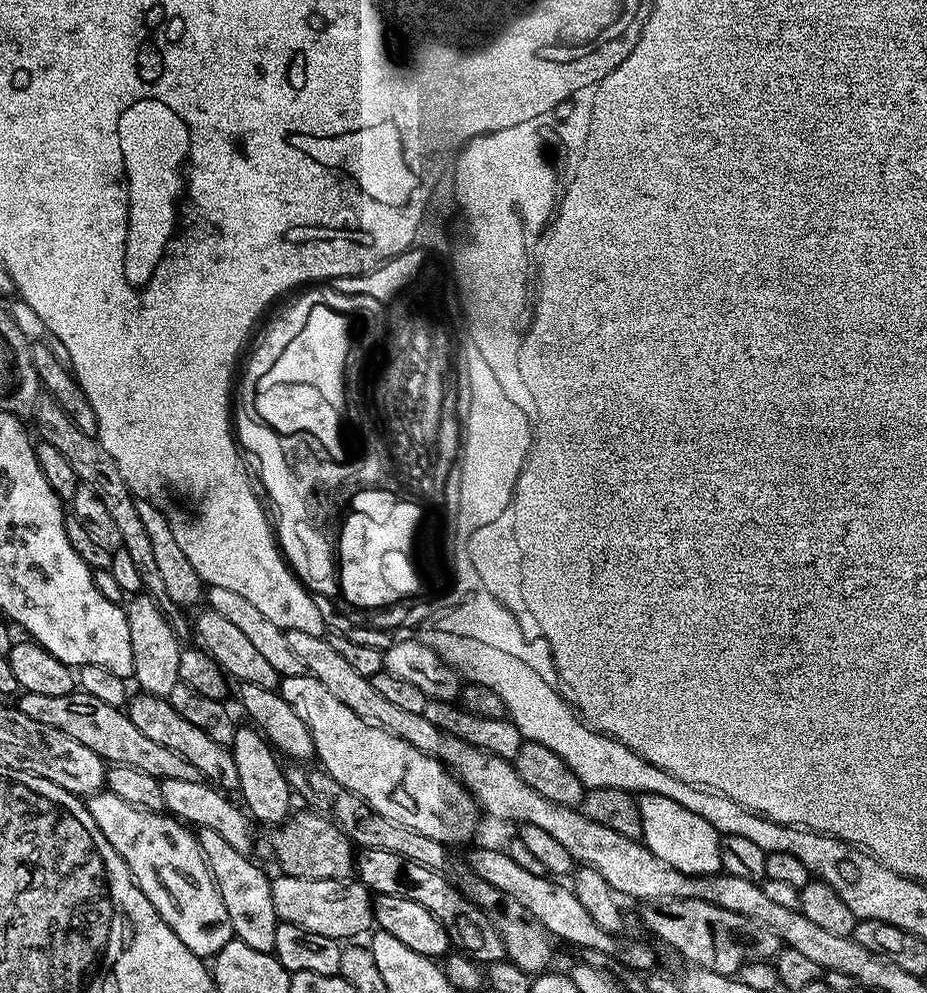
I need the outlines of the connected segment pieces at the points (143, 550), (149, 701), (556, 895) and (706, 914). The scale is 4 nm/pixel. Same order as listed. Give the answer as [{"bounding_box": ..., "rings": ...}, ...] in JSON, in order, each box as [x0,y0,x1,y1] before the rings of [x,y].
[{"bounding_box":[34,395,190,637],"rings":[[[41,395],[34,405],[34,411],[36,411],[36,428],[40,431],[39,439],[53,444],[64,455],[66,462],[70,462],[70,466],[74,466],[74,474],[78,474],[80,483],[90,486],[90,490],[94,490],[94,494],[98,494],[98,498],[102,498],[112,521],[118,526],[122,549],[130,554],[131,560],[138,568],[143,591],[159,602],[160,609],[172,623],[172,629],[176,631],[177,636],[187,637],[187,632],[188,635],[190,632],[189,617],[187,620],[180,613],[183,612],[181,605],[175,604],[166,594],[166,582],[162,582],[158,566],[154,563],[154,549],[150,543],[150,537],[146,534],[146,526],[142,526],[142,518],[138,515],[136,500],[126,486],[122,474],[118,474],[118,466],[114,466],[114,458],[110,458],[110,454],[106,454],[106,450],[96,436],[82,434],[82,430],[78,430],[76,423],[68,417],[62,410],[62,406],[58,406],[58,402],[51,396]]]},{"bounding_box":[126,694,238,794],"rings":[[[136,694],[131,697],[126,711],[130,722],[146,734],[146,738],[151,738],[153,742],[158,742],[161,746],[170,746],[170,750],[178,750],[186,762],[194,762],[198,766],[201,777],[207,783],[223,790],[225,793],[232,794],[238,789],[238,769],[234,766],[234,758],[229,745],[214,742],[214,738],[209,738],[207,734],[202,734],[198,726],[193,726],[170,706],[167,698],[162,696],[150,696],[147,694]]]},{"bounding_box":[466,846,614,952],"rings":[[[479,846],[473,847],[473,849],[473,852],[467,853],[466,856],[468,867],[472,872],[478,874],[478,878],[490,882],[490,886],[498,886],[498,890],[502,890],[502,894],[514,898],[514,902],[526,906],[526,910],[530,910],[530,914],[534,914],[534,918],[538,918],[538,922],[542,922],[542,926],[547,930],[549,936],[557,941],[565,940],[568,944],[576,944],[577,949],[589,948],[599,952],[613,951],[614,937],[606,930],[602,930],[602,926],[598,926],[598,922],[594,922],[594,918],[590,918],[590,910],[586,910],[586,906],[582,906],[582,902],[578,902],[578,898],[572,893],[572,889],[567,883],[557,882],[548,876],[530,874],[530,870],[518,866],[518,862],[514,862],[514,858],[508,855],[507,851],[499,852]]]},{"bounding_box":[640,899,782,977],"rings":[[[666,899],[650,900],[643,905],[640,916],[644,924],[664,944],[669,944],[680,956],[685,956],[689,965],[705,968],[723,976],[735,977],[747,964],[775,961],[780,953],[782,941],[779,934],[764,924],[759,924],[754,918],[746,918],[742,914],[734,914],[734,910],[726,910],[717,904],[705,900]]]}]

